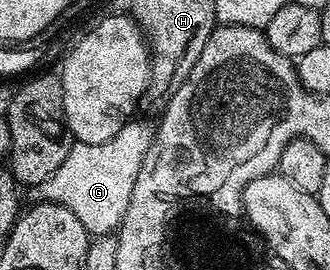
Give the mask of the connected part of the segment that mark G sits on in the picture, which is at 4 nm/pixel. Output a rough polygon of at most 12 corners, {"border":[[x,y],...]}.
{"border":[[155,129],[71,146],[39,197],[117,233]]}

